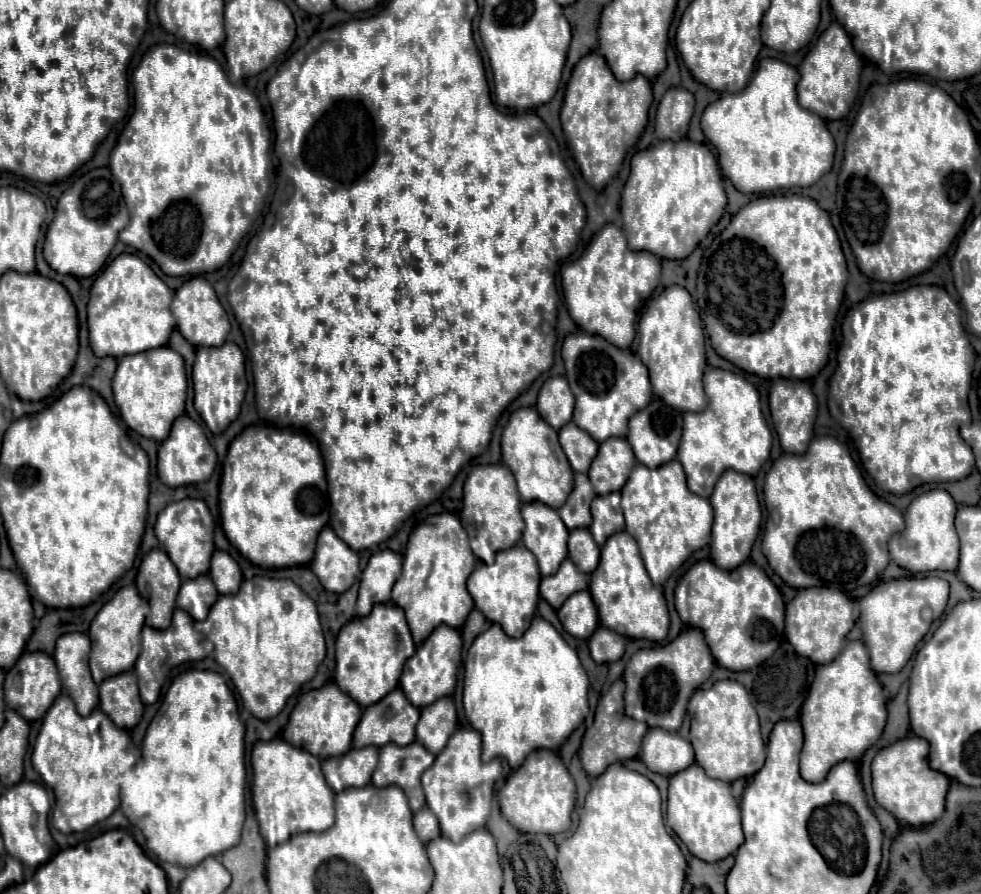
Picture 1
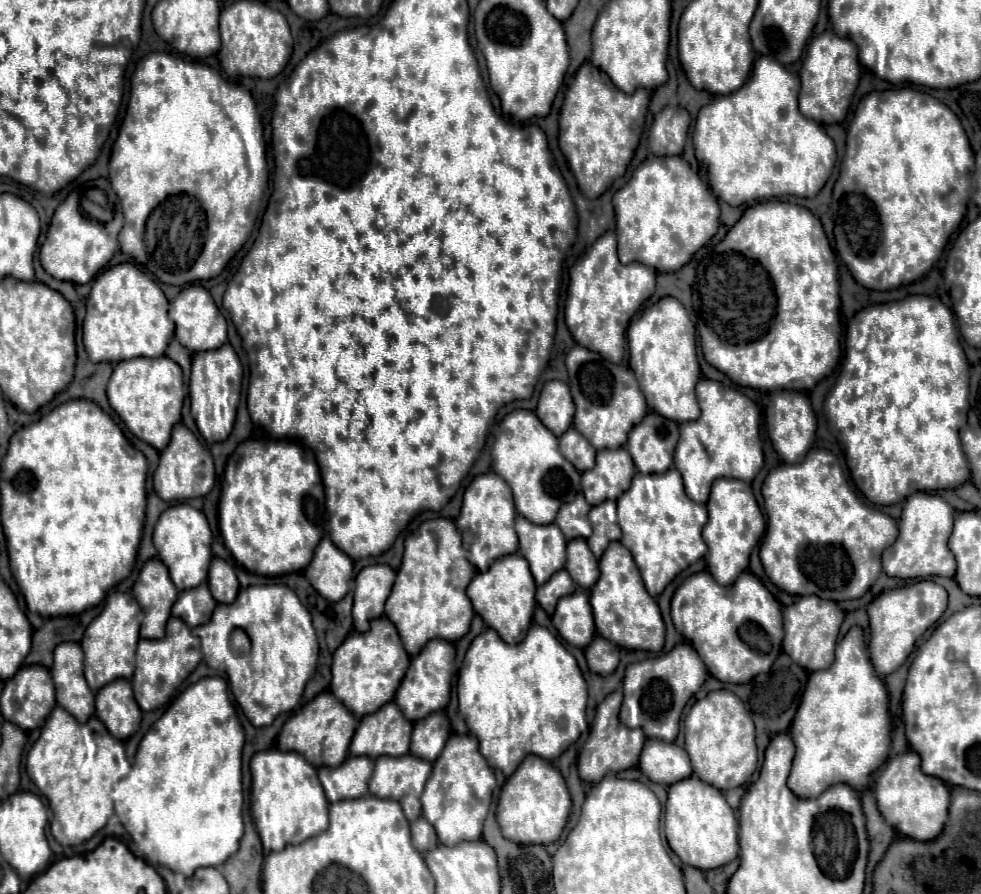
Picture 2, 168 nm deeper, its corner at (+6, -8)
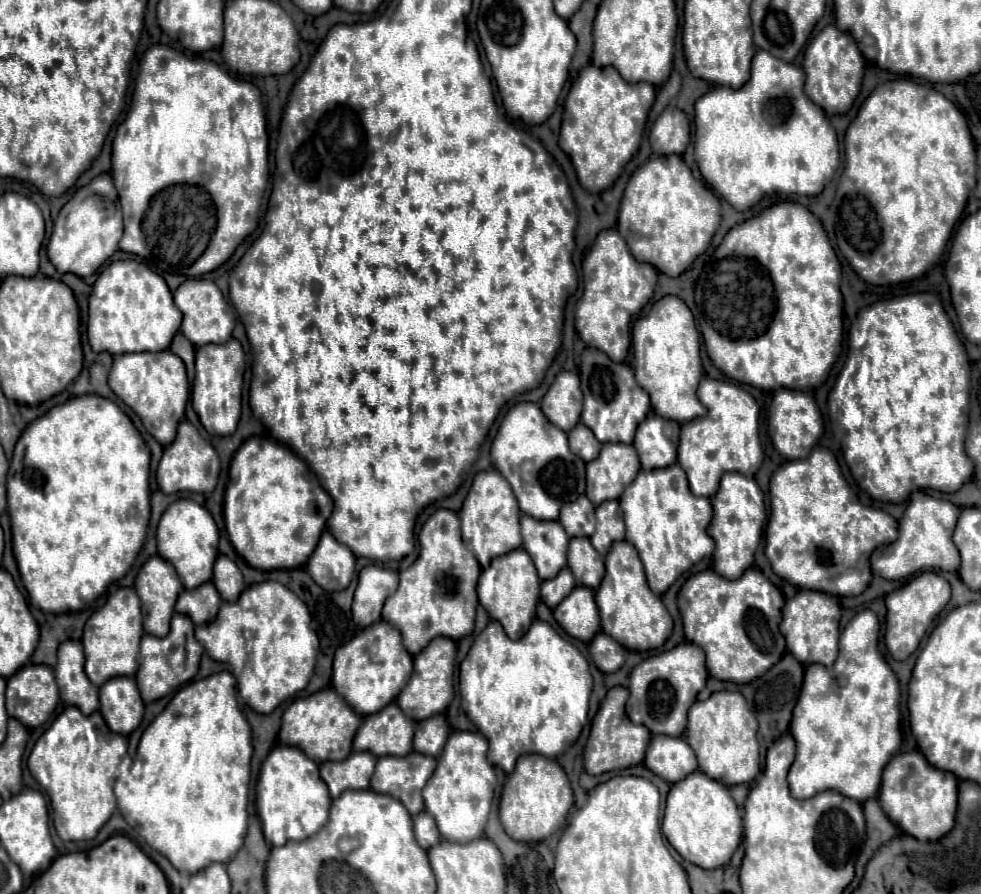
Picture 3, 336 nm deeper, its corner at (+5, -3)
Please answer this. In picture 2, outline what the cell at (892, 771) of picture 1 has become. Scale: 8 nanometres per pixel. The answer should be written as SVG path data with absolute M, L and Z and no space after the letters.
M910 750L906 754L898 754L892 760L888 760L876 776L874 790L880 814L900 834L926 842L934 840L942 832L948 820L950 788L940 778L924 776L924 772L920 770L920 756L916 752Z

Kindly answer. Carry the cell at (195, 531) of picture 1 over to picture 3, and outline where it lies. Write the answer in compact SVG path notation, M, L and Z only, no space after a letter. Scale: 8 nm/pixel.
M179 499L165 509L157 527L157 553L175 567L185 589L199 587L201 583L213 577L217 545L219 545L217 525L205 507L201 507L193 499Z

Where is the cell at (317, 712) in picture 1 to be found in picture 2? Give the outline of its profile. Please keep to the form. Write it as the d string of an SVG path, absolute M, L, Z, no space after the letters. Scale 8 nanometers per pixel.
M322 692L286 720L278 736L278 748L302 754L316 768L324 764L336 766L348 758L348 746L356 726L358 720L352 716L352 712L348 712L344 704L340 704L340 700L336 700L330 692Z

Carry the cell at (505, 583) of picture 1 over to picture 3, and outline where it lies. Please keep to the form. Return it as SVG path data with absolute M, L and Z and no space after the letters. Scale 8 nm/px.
M515 549L509 551L509 555L501 555L501 559L493 559L489 569L485 569L479 577L477 595L489 617L503 625L509 639L519 639L521 635L525 635L535 619L535 607L539 601L539 577L527 551Z

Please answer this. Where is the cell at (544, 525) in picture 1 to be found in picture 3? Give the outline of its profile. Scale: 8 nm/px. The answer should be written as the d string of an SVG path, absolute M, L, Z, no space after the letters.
M521 515L523 549L531 555L539 577L553 579L561 567L567 565L569 537L557 521L539 521L529 515Z

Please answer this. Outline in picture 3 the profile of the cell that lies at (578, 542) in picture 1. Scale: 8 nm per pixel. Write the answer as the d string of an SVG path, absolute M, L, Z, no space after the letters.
M573 537L569 541L569 569L577 583L589 589L597 589L597 583L601 583L601 575L605 573L603 557L597 555L587 537Z

